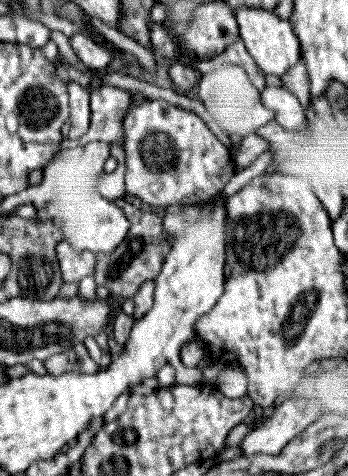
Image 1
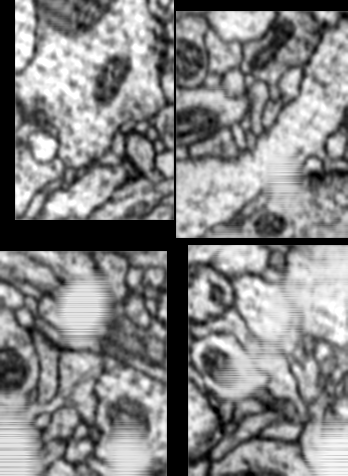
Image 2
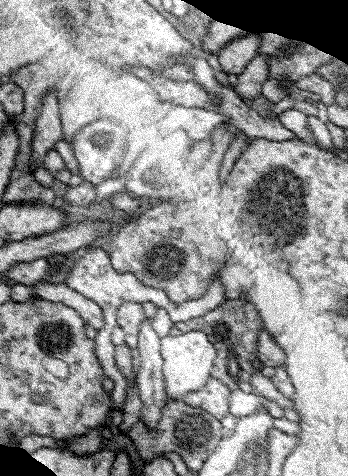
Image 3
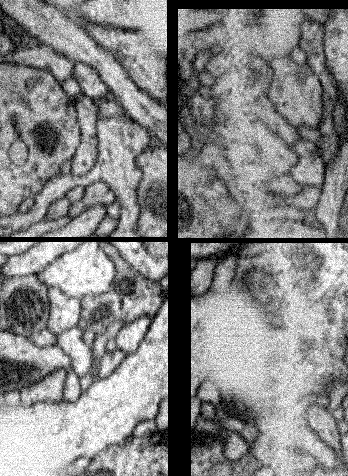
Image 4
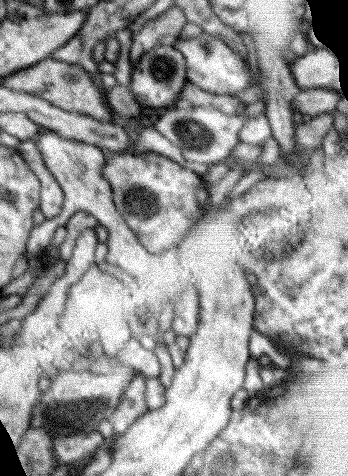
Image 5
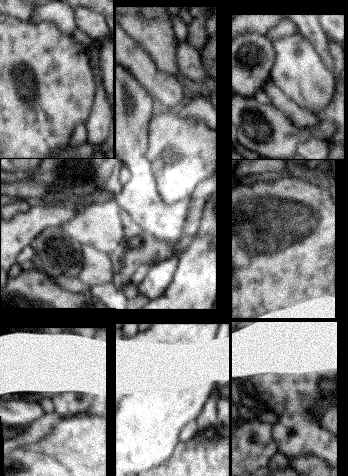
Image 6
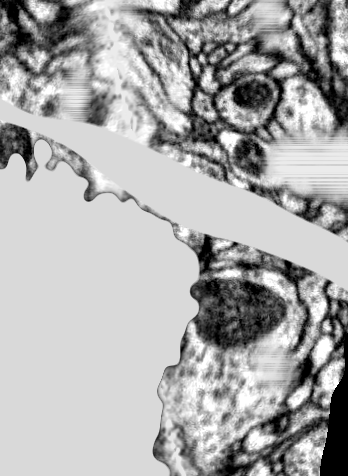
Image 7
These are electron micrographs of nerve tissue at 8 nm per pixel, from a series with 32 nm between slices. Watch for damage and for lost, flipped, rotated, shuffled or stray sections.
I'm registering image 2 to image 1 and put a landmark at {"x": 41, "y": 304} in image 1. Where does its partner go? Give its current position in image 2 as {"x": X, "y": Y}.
{"x": 188, "y": 91}

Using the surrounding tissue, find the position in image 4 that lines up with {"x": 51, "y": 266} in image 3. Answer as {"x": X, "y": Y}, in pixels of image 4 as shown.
{"x": 108, "y": 102}

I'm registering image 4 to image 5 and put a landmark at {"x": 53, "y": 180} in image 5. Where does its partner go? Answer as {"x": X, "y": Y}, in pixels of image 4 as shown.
{"x": 94, "y": 142}

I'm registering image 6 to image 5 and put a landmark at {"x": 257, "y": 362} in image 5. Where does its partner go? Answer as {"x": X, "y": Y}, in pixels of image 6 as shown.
{"x": 219, "y": 395}

